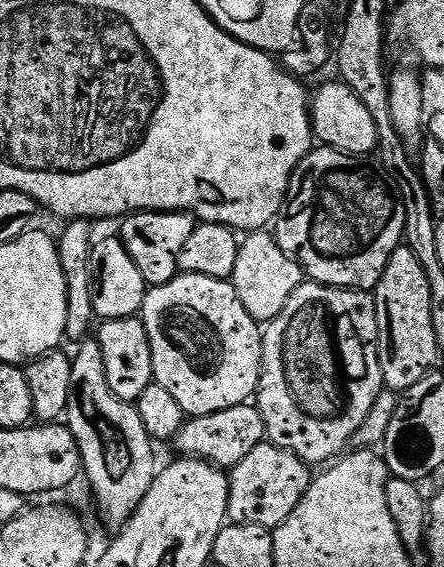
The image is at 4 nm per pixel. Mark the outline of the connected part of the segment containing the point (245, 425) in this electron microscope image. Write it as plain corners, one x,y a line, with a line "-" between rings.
248,403
229,407
225,411
217,411
213,415
192,417
184,420
178,435
173,439
173,445
180,449
182,456
187,459
195,458
207,461
218,469
230,471
235,468
253,447
264,444
267,432
258,408

